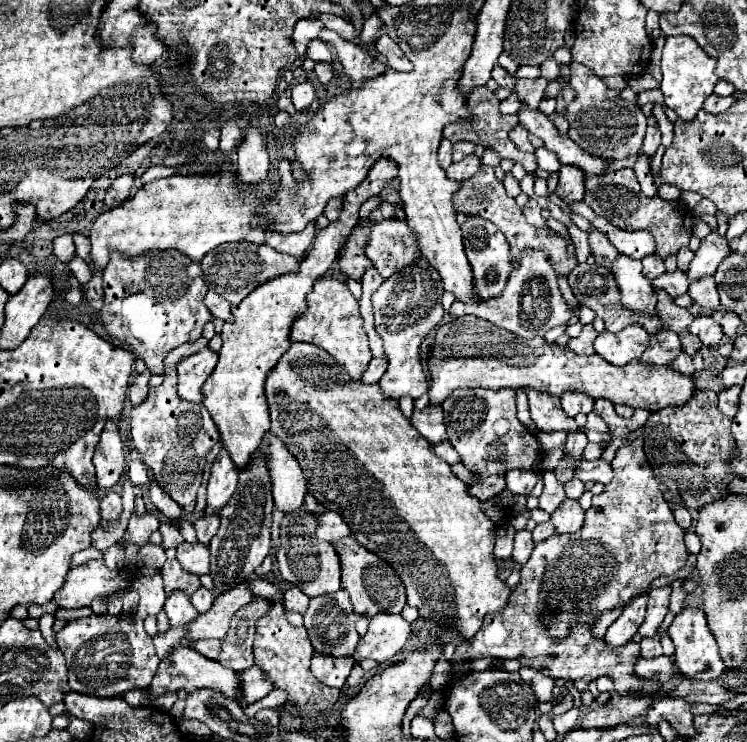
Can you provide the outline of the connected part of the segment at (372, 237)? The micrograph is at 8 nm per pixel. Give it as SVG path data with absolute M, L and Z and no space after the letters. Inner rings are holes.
M390 220L372 226L364 254L382 278L392 276L412 260L420 258L416 236L412 236L404 222L390 224Z

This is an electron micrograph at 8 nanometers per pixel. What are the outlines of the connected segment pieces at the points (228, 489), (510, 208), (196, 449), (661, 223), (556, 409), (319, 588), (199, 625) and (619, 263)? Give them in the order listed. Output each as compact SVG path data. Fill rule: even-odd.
M222 448L218 458L214 460L212 474L208 480L208 496L206 496L204 516L218 516L220 510L228 504L228 500L236 492L236 484L238 484L238 470L232 464L228 452L224 452L224 448Z
M482 164L480 170L472 178L464 180L460 184L460 188L454 192L452 204L454 204L456 214L480 216L484 220L490 220L506 236L506 240L510 244L510 258L512 258L512 266L514 268L516 268L516 264L520 260L520 252L524 252L524 250L540 250L540 252L544 252L558 276L568 276L576 268L576 264L578 264L576 254L568 254L566 238L562 238L560 234L556 234L550 228L536 228L536 226L526 222L526 218L524 218L520 206L516 204L516 200L510 198L506 194L506 190L504 190L502 182L496 180L492 166L484 166Z
M172 366L166 370L164 382L158 388L152 388L148 398L130 410L130 436L160 488L164 488L164 492L190 514L196 506L196 490L202 484L204 458L220 436L204 404L182 400L176 392L176 384L176 366Z
M626 168L604 176L586 176L584 186L584 202L594 208L594 212L600 212L600 216L606 216L612 224L622 230L650 230L656 236L656 252L660 258L668 258L670 254L676 254L682 246L688 246L688 240L692 236L690 212L680 208L678 202L666 202L658 196L646 198L636 184L634 170Z
M522 388L528 396L530 414L538 430L542 432L554 432L554 430L566 430L576 432L578 424L574 418L564 416L564 410L560 408L560 400L556 396L548 396L546 392L540 392L536 388Z
M300 508L296 512L284 514L282 524L280 524L282 544L276 552L282 580L298 586L310 598L340 590L340 556L334 544L322 542L316 538L316 528L318 528L318 514L310 510Z
M248 582L238 584L230 592L224 592L224 596L216 598L216 604L210 608L210 612L200 614L192 624L188 624L188 638L200 640L200 638L218 638L222 640L228 634L230 618L250 602L254 602L256 594L248 586Z
M618 256L612 262L612 274L622 292L622 304L636 312L656 312L656 294L650 280L642 274L642 262Z

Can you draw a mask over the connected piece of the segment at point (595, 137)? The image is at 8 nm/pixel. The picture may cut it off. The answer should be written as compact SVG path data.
M572 62L570 86L576 90L576 98L566 106L564 116L570 122L568 136L588 154L598 158L628 158L638 154L642 148L642 138L646 132L646 116L636 104L620 98L616 90L610 90L602 78L598 78L590 68Z

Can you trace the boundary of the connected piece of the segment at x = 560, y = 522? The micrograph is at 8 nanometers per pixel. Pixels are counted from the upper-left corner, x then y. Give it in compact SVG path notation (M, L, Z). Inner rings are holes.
M564 500L552 514L552 522L556 526L556 532L572 534L584 526L584 510L580 508L578 500Z

